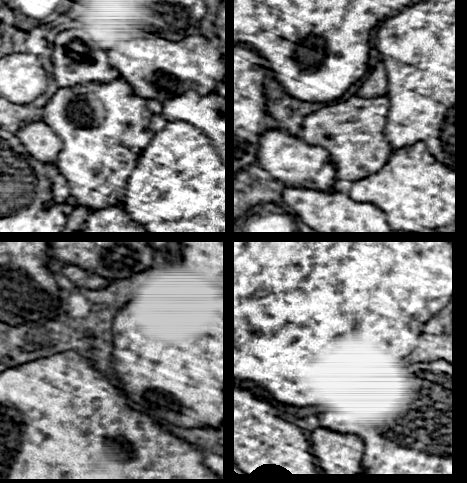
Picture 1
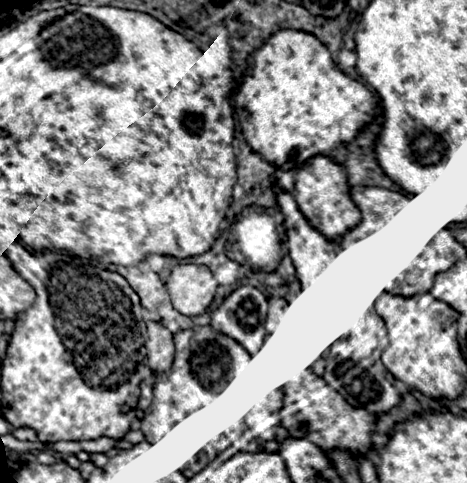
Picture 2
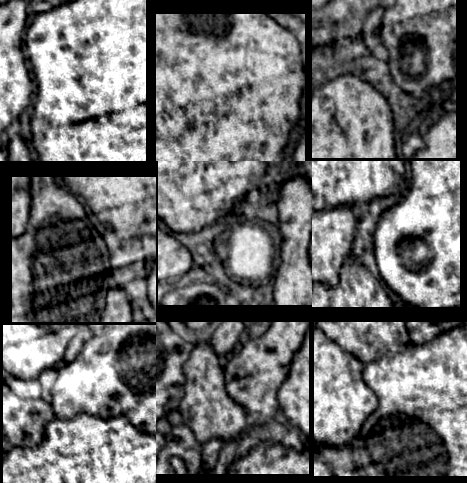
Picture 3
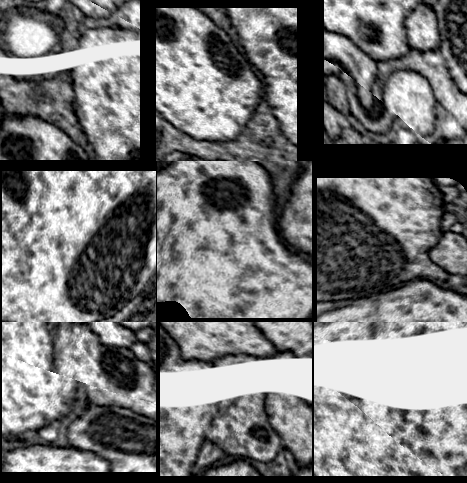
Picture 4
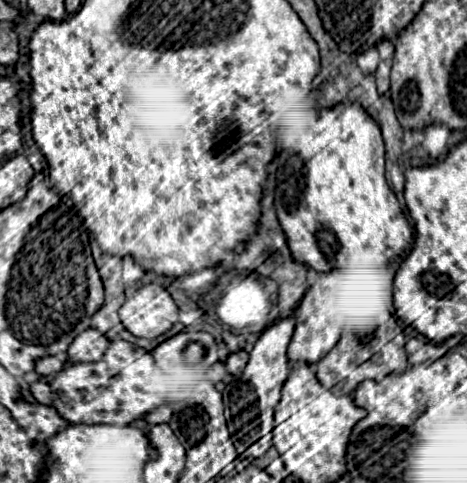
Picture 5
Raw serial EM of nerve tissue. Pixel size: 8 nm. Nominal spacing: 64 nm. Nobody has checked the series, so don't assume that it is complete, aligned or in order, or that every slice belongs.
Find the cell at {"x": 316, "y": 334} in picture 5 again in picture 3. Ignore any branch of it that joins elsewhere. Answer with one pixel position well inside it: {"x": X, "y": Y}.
{"x": 329, "y": 235}

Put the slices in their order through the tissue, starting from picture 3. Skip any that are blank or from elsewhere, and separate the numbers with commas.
3, 2, 1, 4, 5

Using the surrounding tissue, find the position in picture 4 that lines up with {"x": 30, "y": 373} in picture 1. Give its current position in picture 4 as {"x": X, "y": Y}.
{"x": 39, "y": 319}

